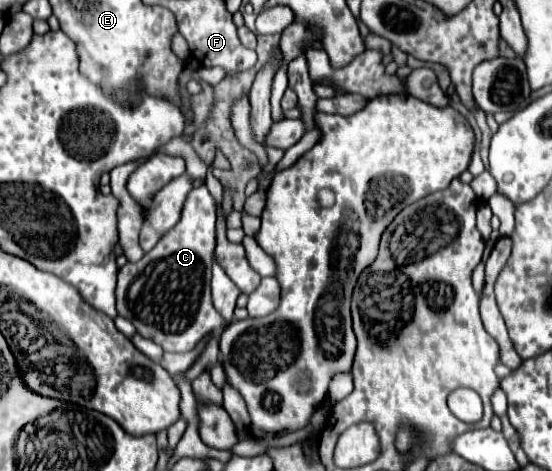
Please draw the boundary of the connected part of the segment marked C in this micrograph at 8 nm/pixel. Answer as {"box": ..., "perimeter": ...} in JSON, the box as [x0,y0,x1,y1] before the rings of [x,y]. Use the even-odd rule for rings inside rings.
{"box":[117,186,227,352],"perimeter":[[[207,186],[193,188],[183,204],[183,212],[176,226],[147,252],[139,262],[127,262],[119,270],[117,278],[117,312],[127,318],[141,336],[159,344],[165,352],[189,352],[199,340],[211,334],[215,328],[225,328],[227,322],[221,320],[219,312],[213,308],[211,300],[211,266],[215,254],[215,200]]]}

